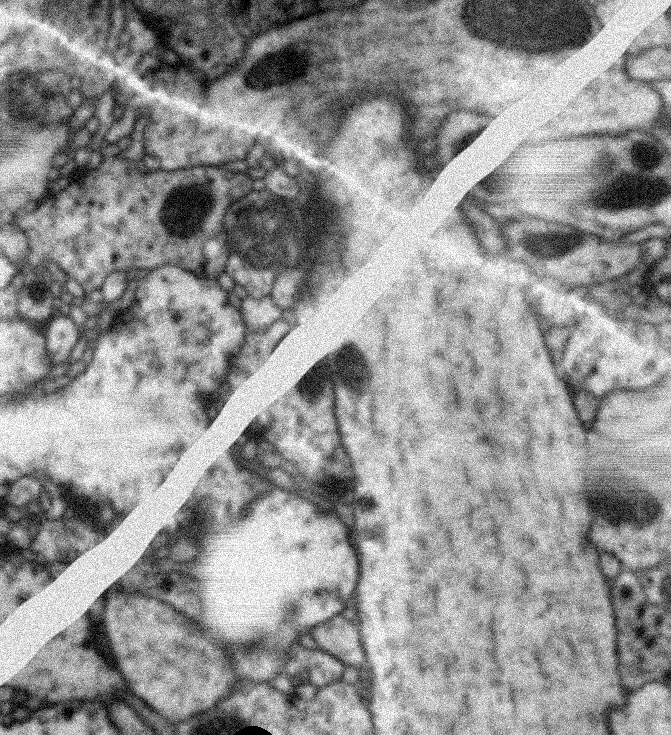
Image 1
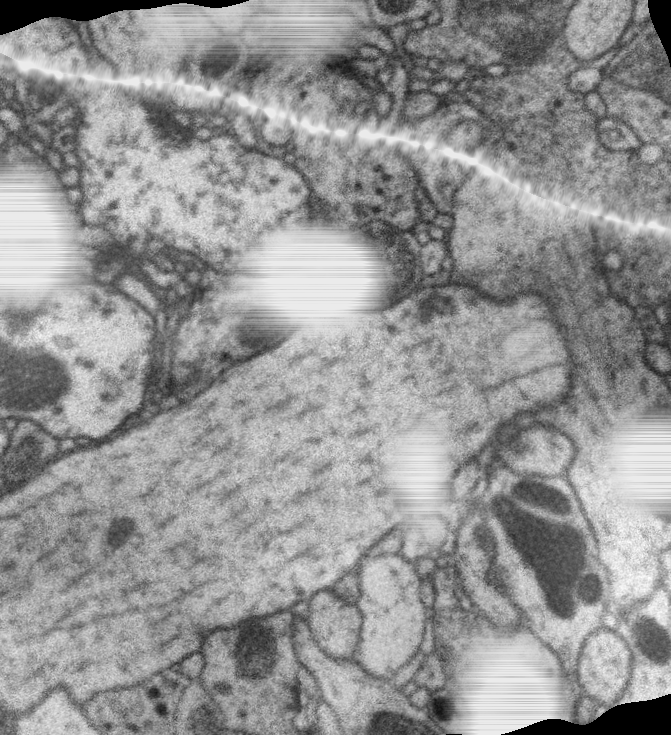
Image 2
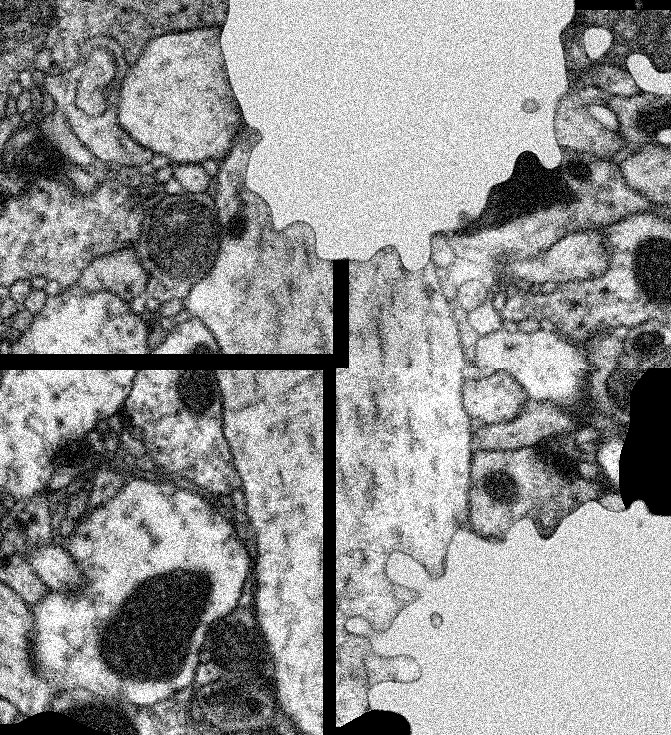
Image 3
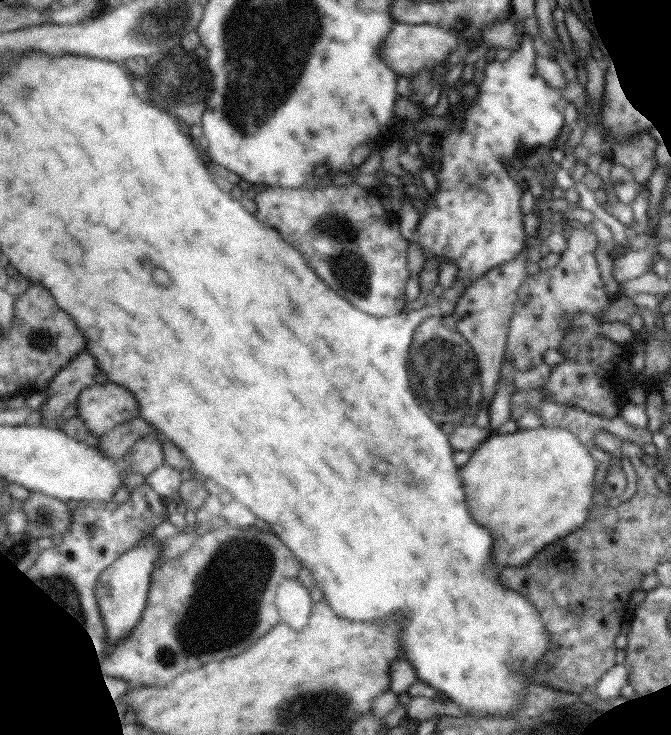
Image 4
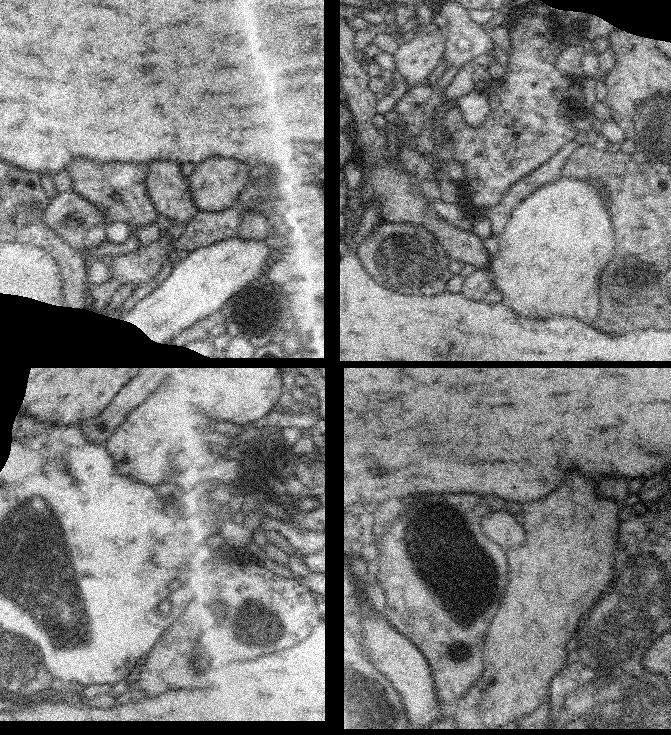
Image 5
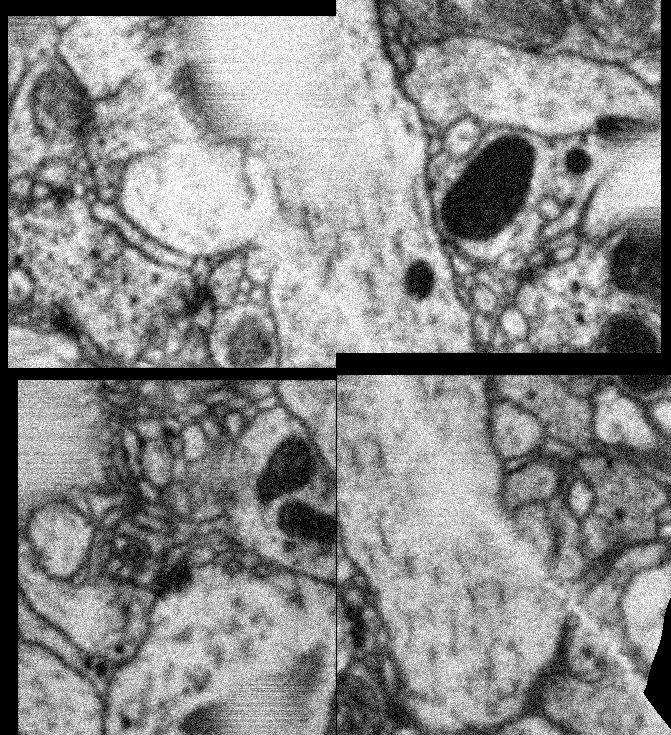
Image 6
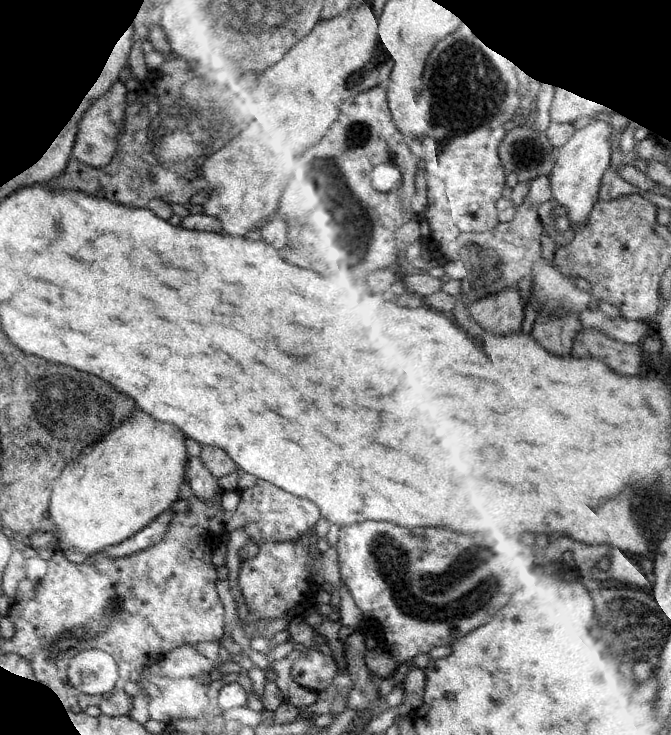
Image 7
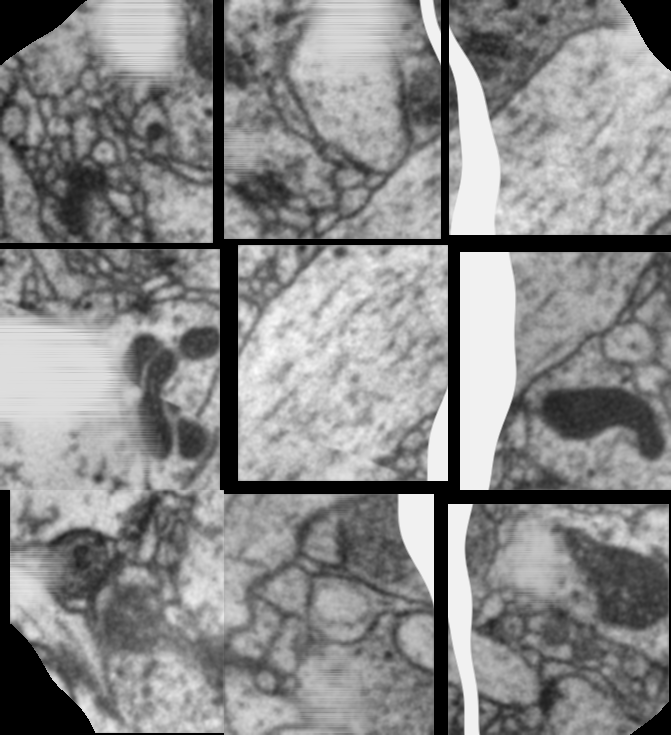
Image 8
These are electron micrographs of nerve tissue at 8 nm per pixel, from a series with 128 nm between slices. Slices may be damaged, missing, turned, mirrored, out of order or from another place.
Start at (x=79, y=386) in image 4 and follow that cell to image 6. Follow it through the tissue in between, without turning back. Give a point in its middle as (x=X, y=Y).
(x=539, y=482)

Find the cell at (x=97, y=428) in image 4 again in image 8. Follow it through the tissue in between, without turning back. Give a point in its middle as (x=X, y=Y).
(x=320, y=546)

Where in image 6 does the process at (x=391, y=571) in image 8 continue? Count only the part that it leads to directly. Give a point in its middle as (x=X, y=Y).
(x=568, y=418)

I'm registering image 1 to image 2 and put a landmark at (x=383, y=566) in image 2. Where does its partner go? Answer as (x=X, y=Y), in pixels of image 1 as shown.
(x=578, y=352)

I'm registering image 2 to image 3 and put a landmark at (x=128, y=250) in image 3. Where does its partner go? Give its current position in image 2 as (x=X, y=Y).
(x=347, y=216)

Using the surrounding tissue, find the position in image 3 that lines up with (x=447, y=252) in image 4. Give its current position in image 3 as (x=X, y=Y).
(x=111, y=341)

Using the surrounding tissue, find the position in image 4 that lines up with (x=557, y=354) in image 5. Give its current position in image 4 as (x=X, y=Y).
(x=465, y=547)

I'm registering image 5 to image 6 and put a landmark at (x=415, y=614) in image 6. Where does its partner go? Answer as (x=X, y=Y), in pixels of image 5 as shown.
(x=85, y=19)

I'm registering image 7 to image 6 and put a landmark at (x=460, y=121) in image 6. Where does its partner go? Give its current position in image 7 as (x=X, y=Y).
(x=278, y=211)

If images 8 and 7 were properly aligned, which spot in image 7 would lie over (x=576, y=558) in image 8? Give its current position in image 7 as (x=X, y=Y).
(x=446, y=152)

